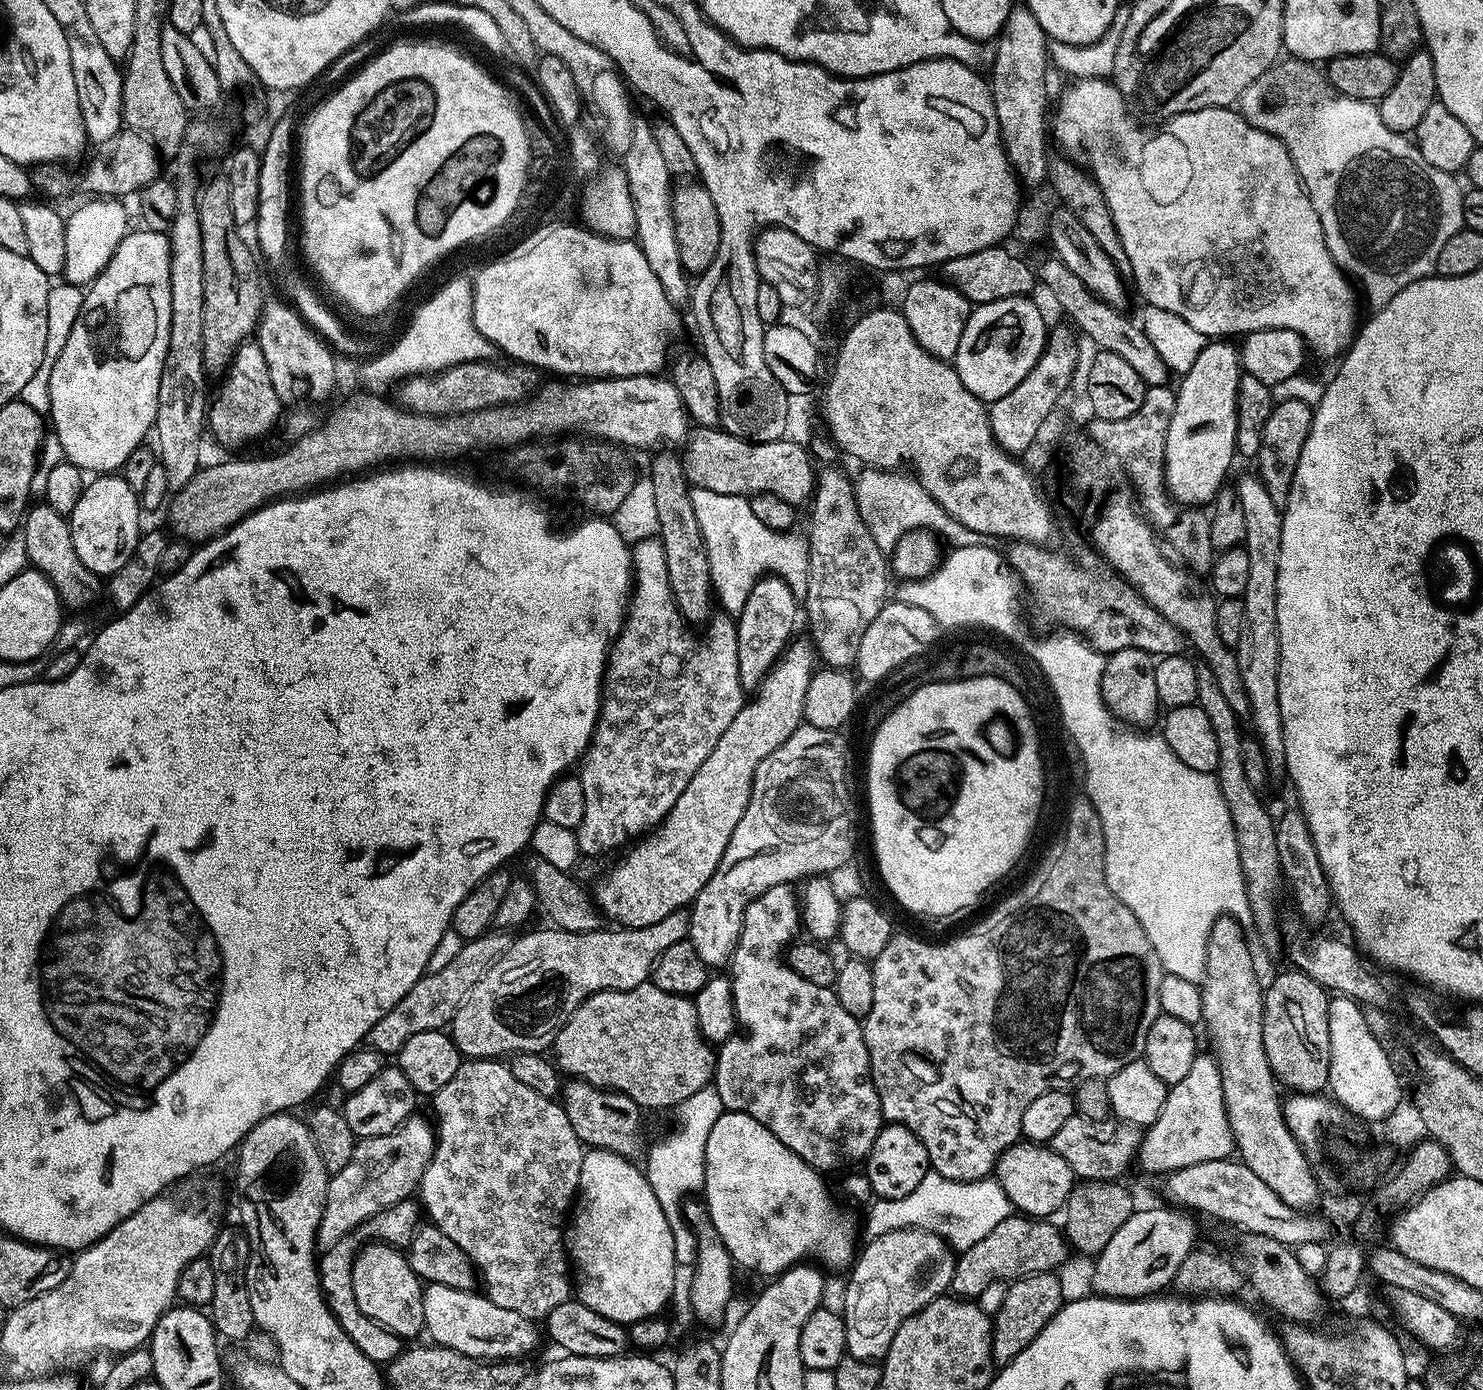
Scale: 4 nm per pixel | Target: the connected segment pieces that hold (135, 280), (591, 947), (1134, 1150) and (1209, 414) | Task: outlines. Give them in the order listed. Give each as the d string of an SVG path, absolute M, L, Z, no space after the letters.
M129 230L114 250L108 265L100 272L99 276L87 285L84 292L84 301L81 313L78 314L74 328L70 331L70 338L66 338L66 346L58 355L51 371L50 394L50 428L56 431L56 440L64 451L63 459L69 464L78 466L88 474L112 474L123 469L126 458L138 447L145 443L144 435L153 431L156 415L158 414L158 386L162 382L162 366L166 362L166 350L170 342L170 258L172 257L171 239L163 232L150 232L147 230Z
M683 911L662 918L662 922L651 924L649 928L617 927L617 932L563 932L561 928L547 926L537 932L517 935L512 948L486 973L470 990L464 1005L456 1012L450 1025L450 1035L461 1057L478 1060L508 1058L522 1052L545 1051L544 1044L555 1041L560 1026L565 1024L578 1010L578 1006L594 992L625 992L649 983L656 960L674 942L685 939L690 932L690 920Z
M1077 1114L1069 1118L1068 1121L1060 1127L1058 1134L1054 1134L1054 1138L1050 1141L1050 1147L1070 1164L1070 1169L1073 1170L1074 1176L1081 1181L1110 1180L1116 1182L1121 1179L1120 1175L1122 1175L1131 1164L1133 1167L1140 1150L1141 1139L1142 1132L1137 1125L1127 1124L1124 1120L1117 1120L1115 1118L1107 1118L1102 1121L1090 1121Z
M1216 338L1205 343L1194 366L1179 377L1174 418L1166 430L1166 482L1168 493L1180 504L1208 506L1225 487L1236 450L1236 399L1242 375L1240 349L1235 343Z

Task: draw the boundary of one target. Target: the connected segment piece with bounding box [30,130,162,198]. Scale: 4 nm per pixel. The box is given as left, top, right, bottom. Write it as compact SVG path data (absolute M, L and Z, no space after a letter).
M122 130L101 152L104 153L94 157L81 170L80 176L68 169L71 167L60 162L39 165L30 176L33 189L37 193L45 192L48 196L64 196L71 188L76 188L80 184L81 190L89 192L87 195L92 198L127 198L128 195L131 197L133 194L139 193L142 186L154 182L161 175L161 157L140 132Z

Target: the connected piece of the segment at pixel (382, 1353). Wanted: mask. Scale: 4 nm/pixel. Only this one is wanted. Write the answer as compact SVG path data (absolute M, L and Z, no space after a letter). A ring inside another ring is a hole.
M412 1198L395 1203L394 1206L386 1210L379 1211L378 1214L370 1219L362 1221L350 1234L342 1238L334 1246L328 1248L323 1255L319 1257L318 1267L320 1270L320 1287L328 1301L328 1307L336 1316L336 1320L346 1330L346 1334L356 1343L358 1348L364 1354L375 1360L377 1364L387 1365L393 1358L400 1355L402 1351L401 1337L383 1328L378 1322L371 1319L362 1312L356 1305L356 1299L352 1296L353 1282L353 1262L362 1245L370 1238L381 1239L395 1247L404 1248L411 1245L412 1239L416 1234L416 1229L422 1222L421 1205ZM384 1232L384 1236L381 1236ZM373 1234L373 1236L369 1236Z

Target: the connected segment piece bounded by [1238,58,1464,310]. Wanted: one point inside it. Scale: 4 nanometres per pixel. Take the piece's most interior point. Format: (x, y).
(1385, 212)

